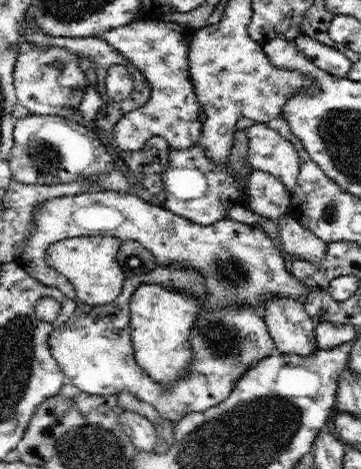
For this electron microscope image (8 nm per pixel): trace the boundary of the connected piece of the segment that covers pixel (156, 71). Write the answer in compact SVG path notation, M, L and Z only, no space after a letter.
M144 18L132 21L130 24L107 30L102 39L114 46L149 80L151 96L148 102L132 112L126 112L113 126L112 134L116 144L128 152L136 152L147 147L148 140L152 138L166 139L172 149L185 149L198 144L201 137L203 123L199 121L198 97L195 87L190 79L190 42L194 40L196 29L188 28L172 21L145 20Z

